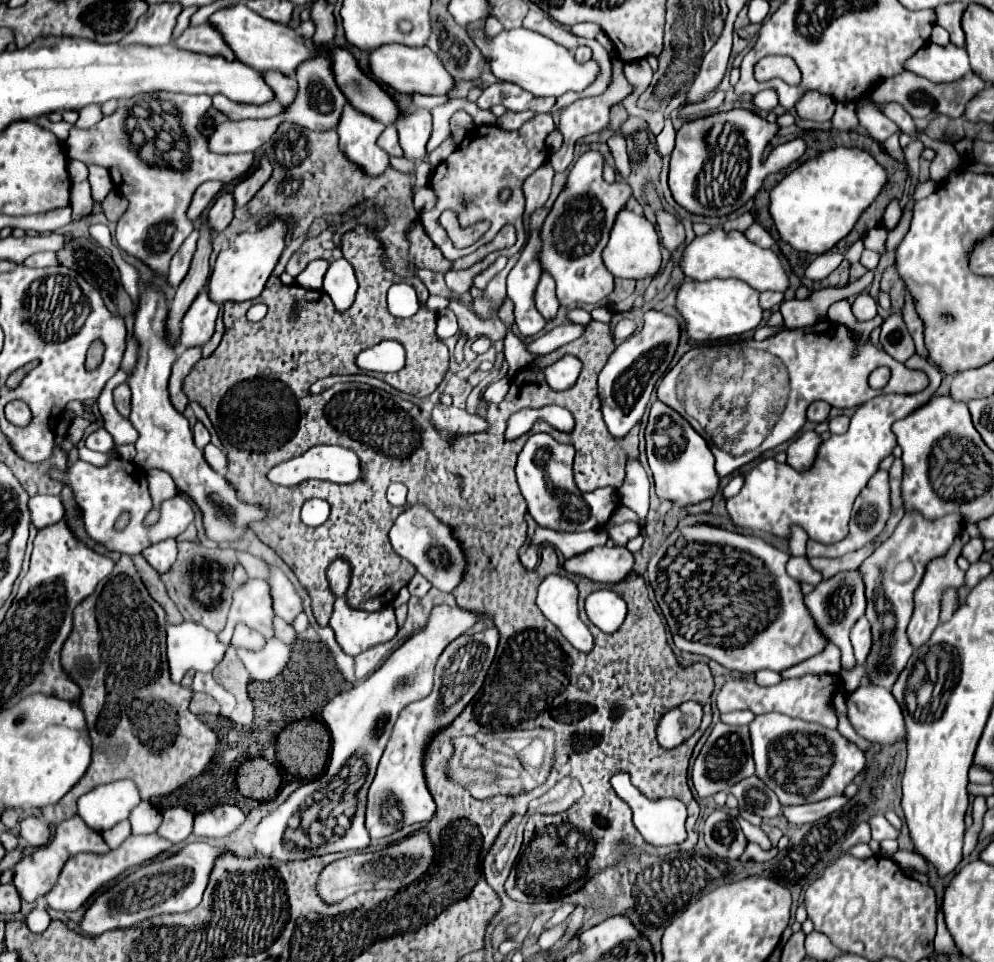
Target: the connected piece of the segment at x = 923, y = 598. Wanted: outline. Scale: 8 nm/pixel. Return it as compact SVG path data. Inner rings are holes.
M964 530L962 536L954 542L954 546L950 548L950 552L948 552L946 556L942 556L942 558L938 558L938 560L932 560L932 562L928 564L926 574L924 574L924 580L922 580L918 592L916 592L914 616L912 616L910 624L908 624L908 640L910 640L912 648L920 648L922 644L926 644L926 640L930 640L934 628L940 624L940 620L938 620L938 612L940 612L940 610L938 610L938 608L940 608L940 596L942 596L942 592L944 592L946 588L952 588L952 586L958 588L960 584L964 584L964 572L956 566L956 558L960 556L960 550L962 550L962 546L964 546L966 542L968 542L968 534L966 534L966 530Z

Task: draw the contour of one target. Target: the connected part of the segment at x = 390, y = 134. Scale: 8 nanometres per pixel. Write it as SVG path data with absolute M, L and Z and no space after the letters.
M394 126L386 128L386 130L380 134L378 146L382 146L388 156L402 156L402 148L400 148L400 144L398 144L398 132L396 132Z

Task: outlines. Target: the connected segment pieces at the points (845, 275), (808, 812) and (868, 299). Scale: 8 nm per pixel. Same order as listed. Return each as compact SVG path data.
M844 258L842 264L826 280L822 280L822 284L824 286L846 286L848 278L850 278L850 262Z
M840 794L840 796L830 796L830 798L826 798L822 802L816 802L816 804L802 804L802 806L782 808L782 814L792 824L810 824L810 822L816 822L816 820L828 816L830 812L840 810L848 802L850 802L850 798L846 798L846 796Z
M862 292L854 304L852 304L852 312L858 320L870 320L876 316L876 310L878 310L878 302L868 294L868 292Z

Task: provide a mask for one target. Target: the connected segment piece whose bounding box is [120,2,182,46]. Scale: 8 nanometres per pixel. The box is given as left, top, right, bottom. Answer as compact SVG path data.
M152 4L148 12L138 20L134 32L124 36L122 46L142 44L142 46L164 46L170 42L172 30L176 26L176 18L182 12L180 4Z

